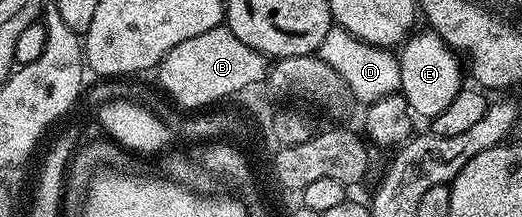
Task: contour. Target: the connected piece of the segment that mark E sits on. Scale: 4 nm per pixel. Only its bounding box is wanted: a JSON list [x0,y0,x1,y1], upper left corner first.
[398,29,463,121]

